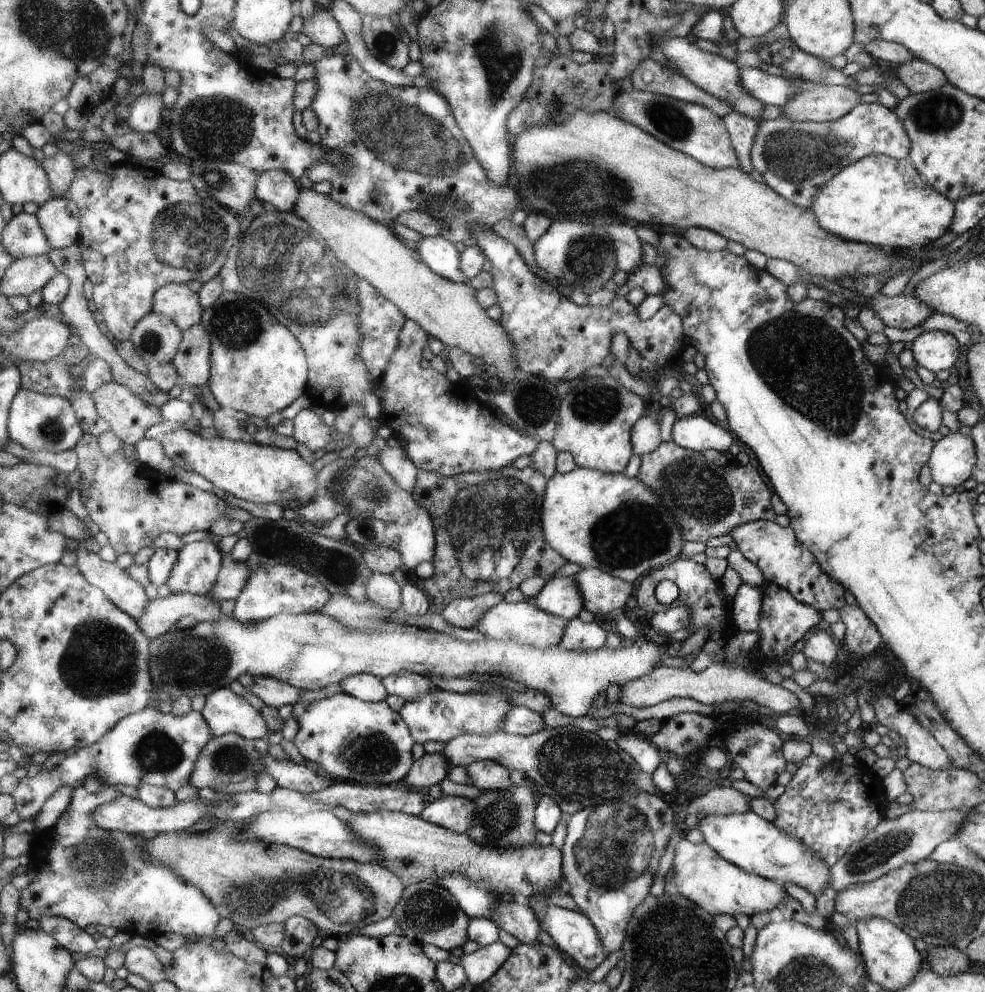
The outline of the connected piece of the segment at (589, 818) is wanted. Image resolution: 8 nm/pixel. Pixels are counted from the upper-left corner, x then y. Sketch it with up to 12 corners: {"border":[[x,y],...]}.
{"border":[[646,791],[567,822],[563,890],[606,955],[672,834]]}

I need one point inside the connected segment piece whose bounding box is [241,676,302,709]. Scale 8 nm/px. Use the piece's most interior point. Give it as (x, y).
(275, 693)

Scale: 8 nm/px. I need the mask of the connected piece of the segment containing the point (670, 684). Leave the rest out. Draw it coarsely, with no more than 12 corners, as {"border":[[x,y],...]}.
{"border":[[744,659],[701,673],[656,667],[622,685],[619,702],[646,708],[674,697],[708,706],[752,700],[777,716],[798,697]]}

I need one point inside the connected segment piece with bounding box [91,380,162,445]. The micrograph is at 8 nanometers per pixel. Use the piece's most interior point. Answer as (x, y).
(129, 417)

